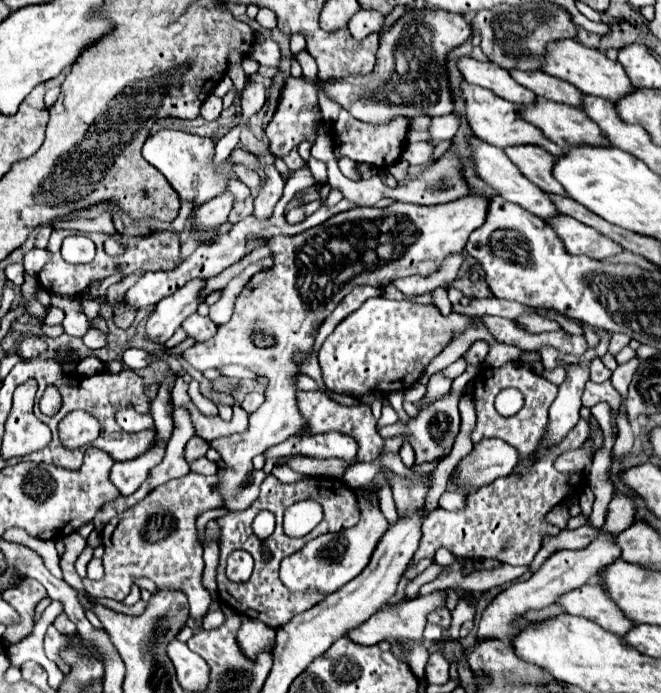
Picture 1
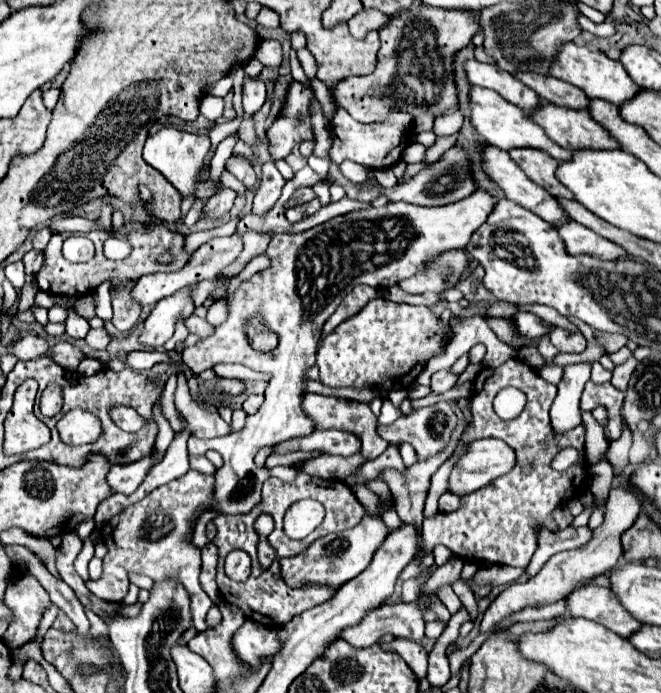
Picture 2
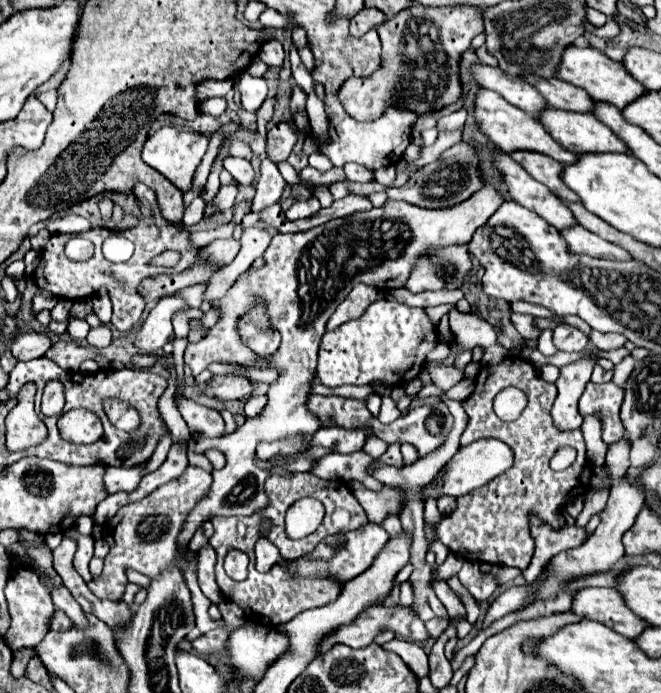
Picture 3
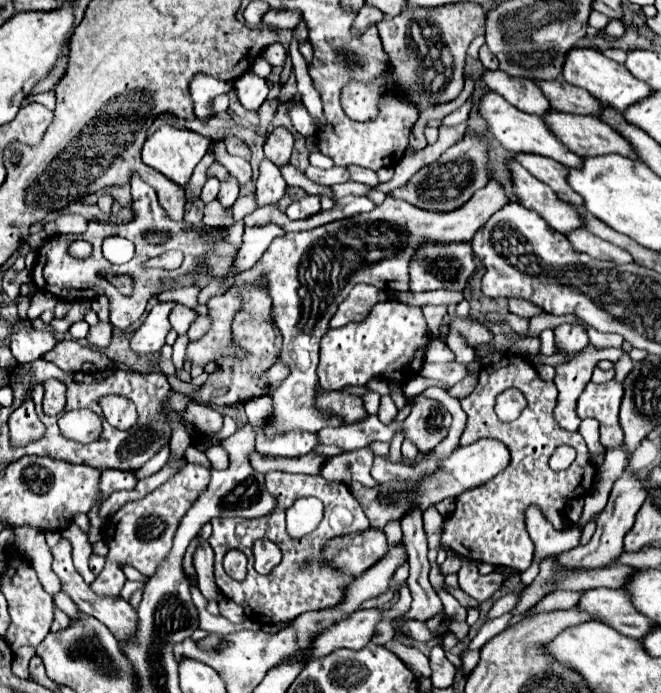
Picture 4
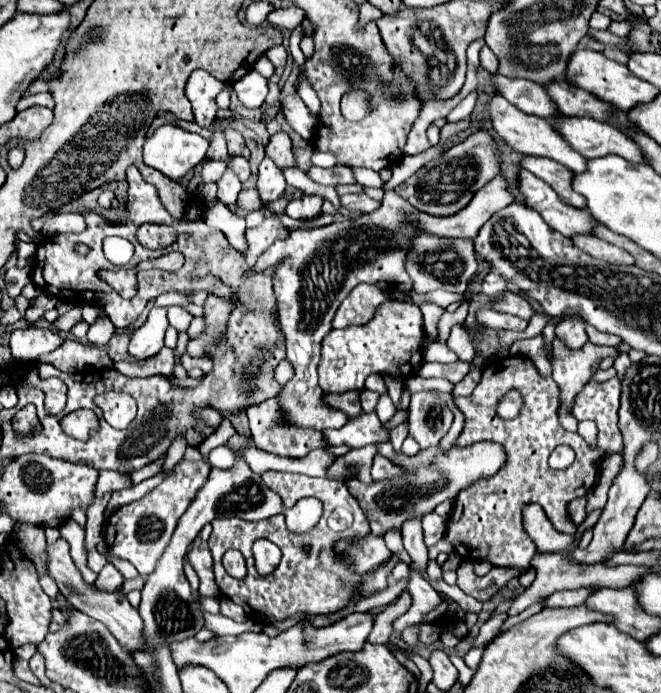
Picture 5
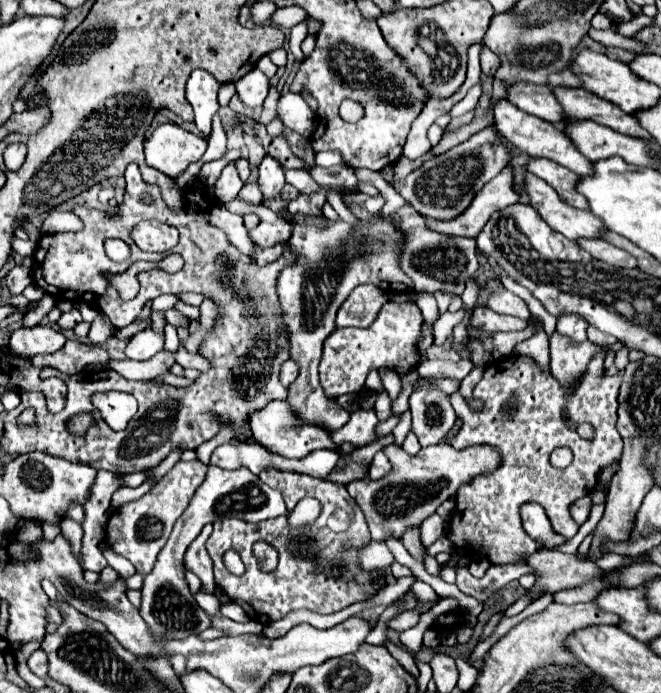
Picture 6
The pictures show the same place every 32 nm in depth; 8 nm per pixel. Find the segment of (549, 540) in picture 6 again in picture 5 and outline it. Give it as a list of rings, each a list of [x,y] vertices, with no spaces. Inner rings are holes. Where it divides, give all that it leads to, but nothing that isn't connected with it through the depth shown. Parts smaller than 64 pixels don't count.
[[[534,504],[524,506],[522,520],[524,520],[524,530],[534,540],[538,552],[562,552],[566,546],[574,542],[574,536],[564,536],[556,532],[550,520],[546,518],[544,510]]]

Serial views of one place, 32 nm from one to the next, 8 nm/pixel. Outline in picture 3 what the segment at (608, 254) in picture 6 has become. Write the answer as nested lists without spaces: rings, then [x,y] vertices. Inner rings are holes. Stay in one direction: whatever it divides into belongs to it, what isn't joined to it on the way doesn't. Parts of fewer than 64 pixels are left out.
[[[576,226],[576,228],[570,228],[568,232],[562,232],[562,236],[568,240],[570,250],[576,254],[588,254],[592,258],[620,260],[620,262],[632,260],[632,256],[624,248],[620,248],[608,240],[602,240],[600,236],[588,232],[582,226]]]

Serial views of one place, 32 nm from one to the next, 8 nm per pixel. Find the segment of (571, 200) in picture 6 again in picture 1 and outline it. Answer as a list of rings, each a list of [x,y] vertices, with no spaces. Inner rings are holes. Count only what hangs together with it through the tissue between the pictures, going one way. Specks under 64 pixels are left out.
[[[512,146],[512,148],[504,148],[504,152],[520,168],[520,172],[524,172],[524,176],[528,176],[528,180],[532,180],[544,192],[568,196],[562,184],[556,178],[552,178],[552,168],[556,164],[556,158],[544,152],[544,148]]]

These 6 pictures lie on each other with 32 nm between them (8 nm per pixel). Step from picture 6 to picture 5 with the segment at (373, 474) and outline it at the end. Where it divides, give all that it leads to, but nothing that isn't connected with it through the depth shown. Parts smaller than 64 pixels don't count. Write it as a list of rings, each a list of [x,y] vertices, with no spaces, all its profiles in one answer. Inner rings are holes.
[[[376,454],[370,472],[372,472],[372,480],[386,480],[388,476],[396,476],[400,470],[396,466],[392,466],[388,458],[384,458],[382,454]]]

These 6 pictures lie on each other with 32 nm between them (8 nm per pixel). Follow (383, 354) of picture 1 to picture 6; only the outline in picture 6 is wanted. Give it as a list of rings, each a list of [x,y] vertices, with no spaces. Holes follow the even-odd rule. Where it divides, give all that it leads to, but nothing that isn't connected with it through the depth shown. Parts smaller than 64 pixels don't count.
[[[386,302],[380,310],[376,322],[370,328],[340,328],[334,330],[328,340],[324,340],[324,354],[320,362],[320,384],[328,398],[358,394],[364,386],[364,380],[370,370],[378,370],[382,366],[406,374],[414,370],[420,362],[416,338],[420,336],[420,308],[414,302]]]

